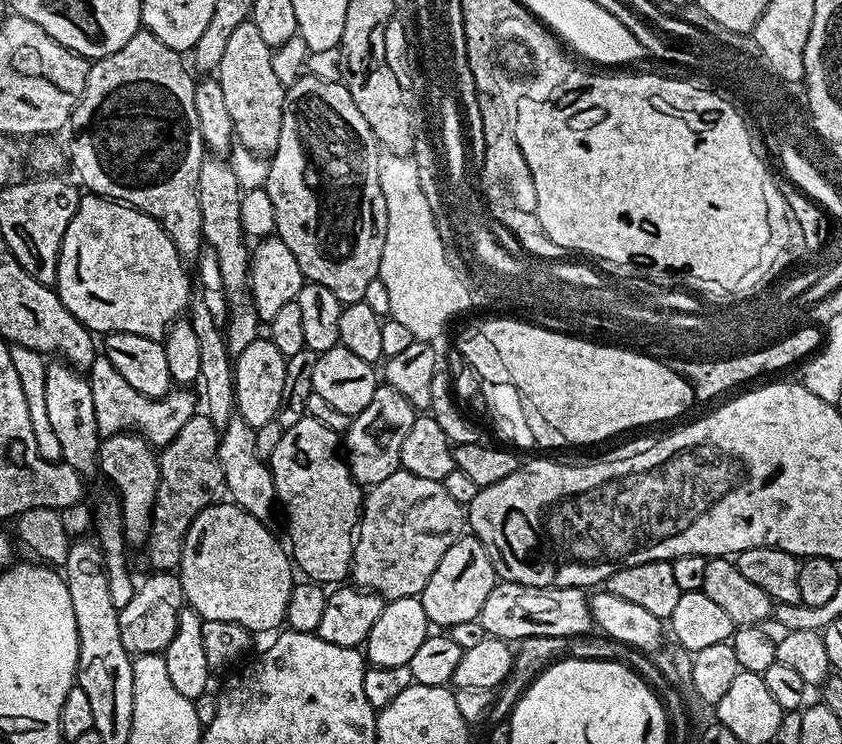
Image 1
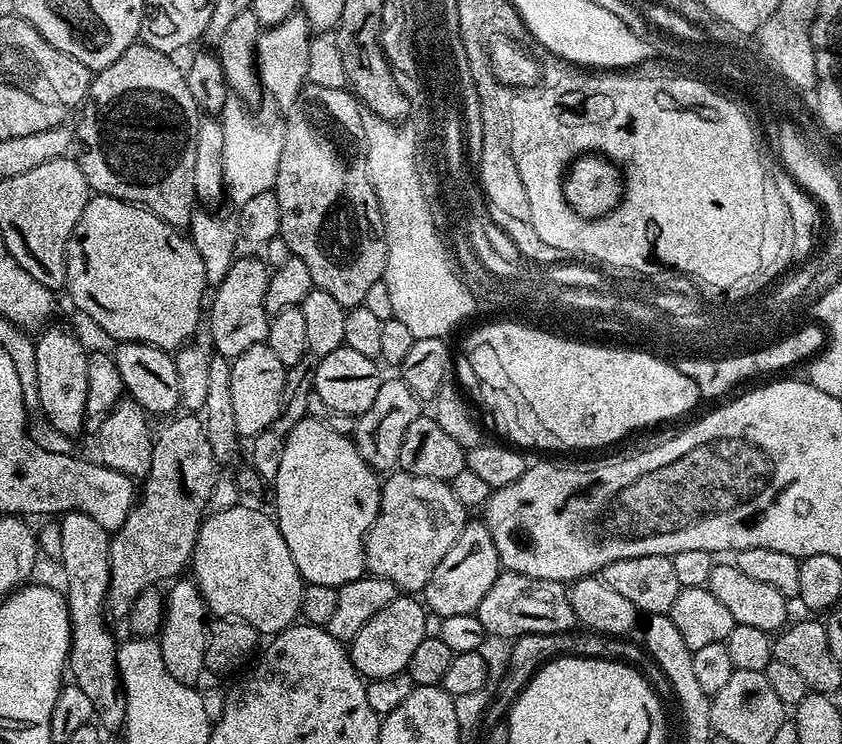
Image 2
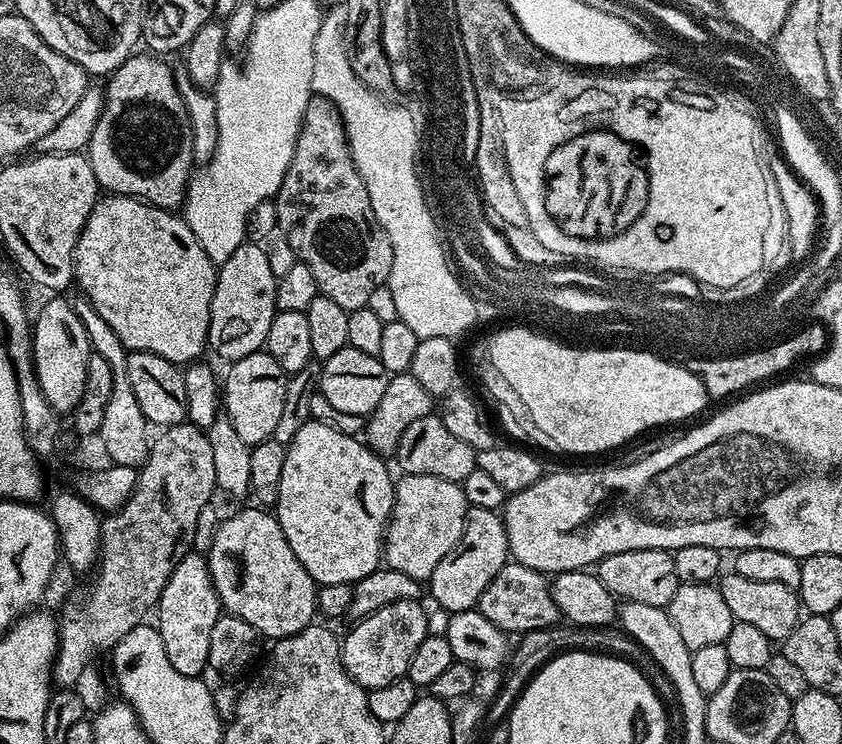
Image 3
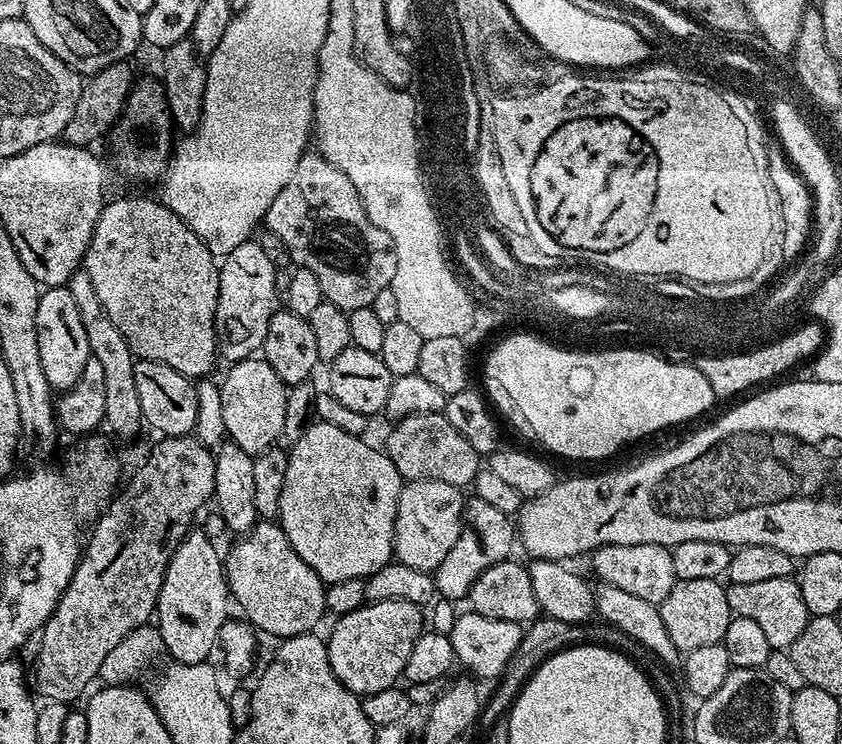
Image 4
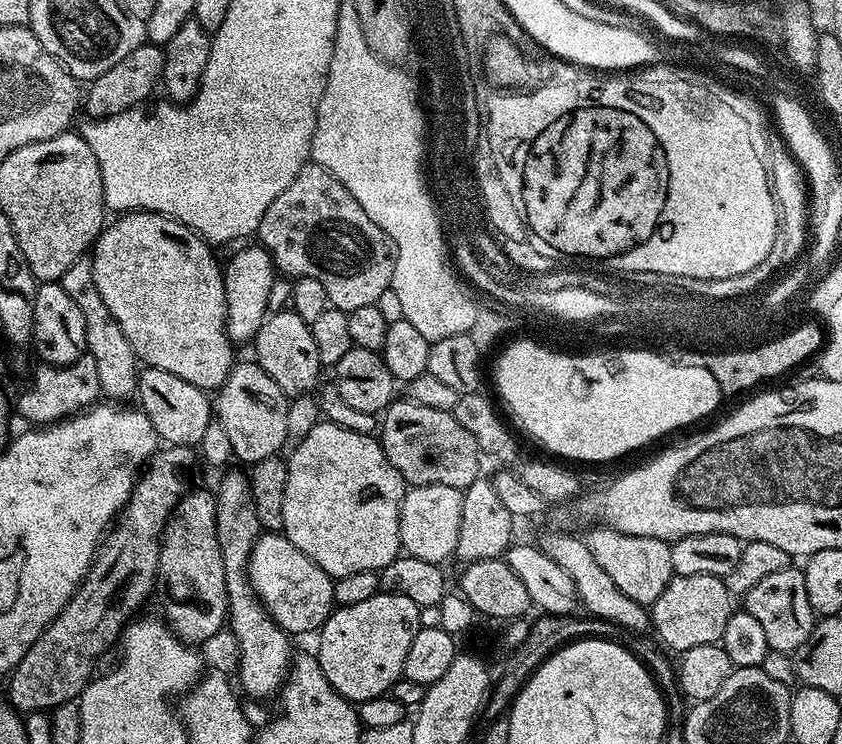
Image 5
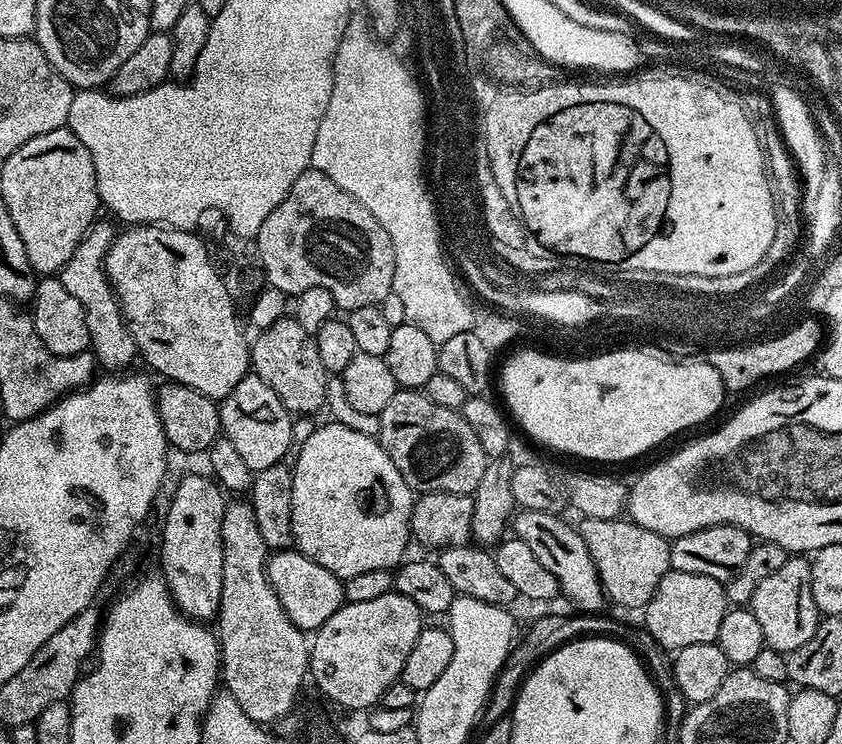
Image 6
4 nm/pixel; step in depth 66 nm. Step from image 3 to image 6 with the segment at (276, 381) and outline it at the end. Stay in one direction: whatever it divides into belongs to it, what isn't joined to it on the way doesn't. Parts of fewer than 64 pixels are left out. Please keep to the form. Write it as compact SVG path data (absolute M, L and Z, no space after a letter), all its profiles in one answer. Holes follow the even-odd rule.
M255 374L244 376L242 382L238 382L238 386L234 386L234 390L230 390L230 394L226 394L226 398L219 401L218 407L222 436L230 440L231 445L238 450L239 457L253 474L283 461L286 450L290 450L294 416L286 410L286 406L282 406L282 398L278 398L278 394L274 394L274 390L270 390L270 386L262 382L262 378Z

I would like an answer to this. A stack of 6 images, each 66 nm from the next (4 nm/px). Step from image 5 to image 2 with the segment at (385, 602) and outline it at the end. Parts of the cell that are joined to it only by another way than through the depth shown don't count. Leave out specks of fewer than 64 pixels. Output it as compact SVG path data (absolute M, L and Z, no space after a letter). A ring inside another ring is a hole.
M408 594L397 595L394 602L390 602L350 642L352 665L368 680L390 678L390 674L398 674L407 669L410 658L414 658L414 650L422 646L422 642L429 635L426 628L426 608L419 599Z

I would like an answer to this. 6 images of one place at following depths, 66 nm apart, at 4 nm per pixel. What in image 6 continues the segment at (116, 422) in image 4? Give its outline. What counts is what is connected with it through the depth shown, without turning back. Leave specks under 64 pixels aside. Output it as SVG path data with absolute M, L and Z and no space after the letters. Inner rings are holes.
M104 218L97 219L92 229L82 238L82 242L78 242L78 250L70 254L70 262L66 262L66 266L60 269L58 279L66 290L70 290L70 294L74 294L74 298L78 298L78 302L82 302L82 310L86 314L88 342L91 352L96 356L97 365L109 373L116 374L127 369L124 367L132 359L135 361L138 353L134 334L124 321L120 303L116 301L116 291L108 281L104 269L106 254L118 235L117 225L112 224L107 224Z

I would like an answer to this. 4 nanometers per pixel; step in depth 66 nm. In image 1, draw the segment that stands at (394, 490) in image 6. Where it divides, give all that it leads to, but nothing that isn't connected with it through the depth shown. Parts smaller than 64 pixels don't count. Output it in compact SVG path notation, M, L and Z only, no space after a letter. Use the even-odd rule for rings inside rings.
M305 415L294 426L284 429L284 433L279 439L278 446L274 449L270 459L272 477L276 487L277 501L282 505L282 512L288 515L288 536L292 539L292 548L290 544L290 556L294 561L295 567L305 572L309 581L315 582L321 586L336 586L349 579L352 571L352 546L354 543L354 533L360 522L360 513L362 511L362 488L357 484L356 479L350 474L345 457L342 455L342 440L337 432L330 430L322 422L318 422L313 416Z

